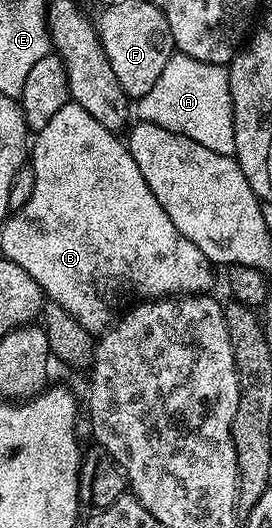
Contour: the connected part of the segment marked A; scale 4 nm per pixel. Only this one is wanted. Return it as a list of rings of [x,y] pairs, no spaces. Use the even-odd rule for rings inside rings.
[[[180,51],[163,67],[163,75],[155,79],[155,87],[147,91],[135,105],[140,120],[149,121],[167,131],[193,139],[219,155],[235,154],[235,123],[233,122],[233,96],[229,86],[229,71],[224,65],[203,63],[191,59]]]

